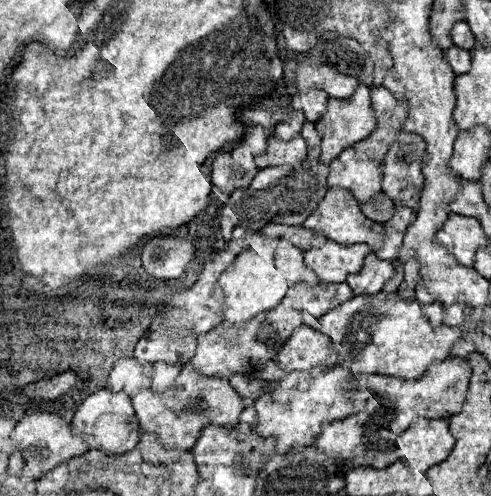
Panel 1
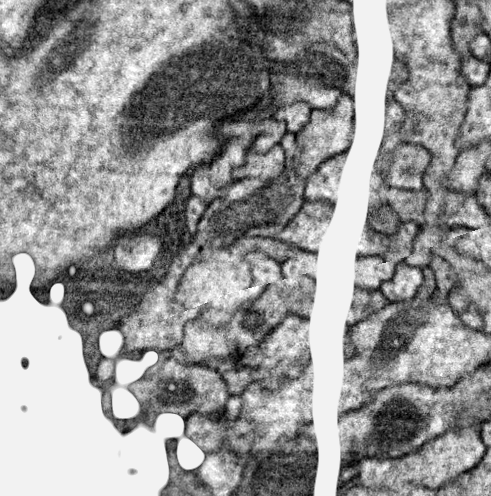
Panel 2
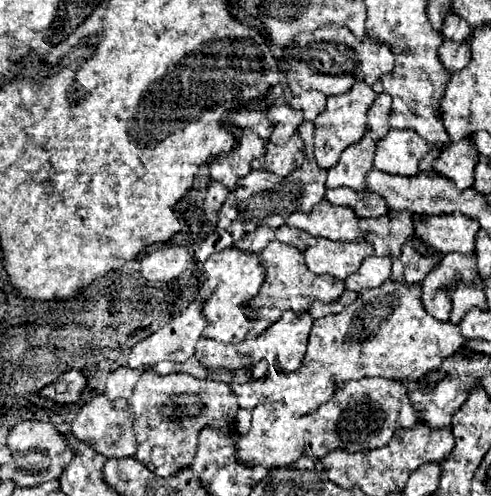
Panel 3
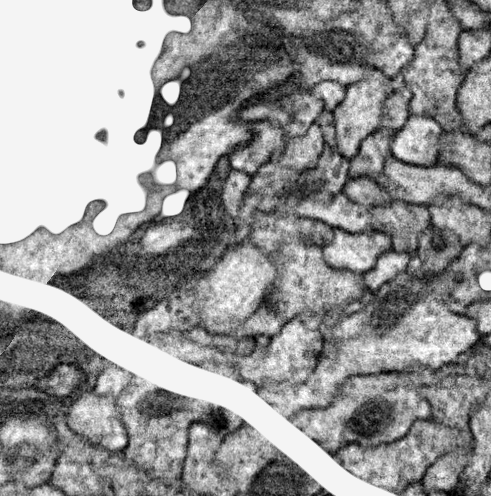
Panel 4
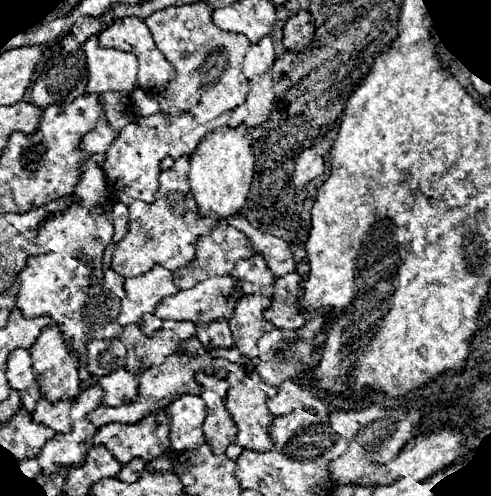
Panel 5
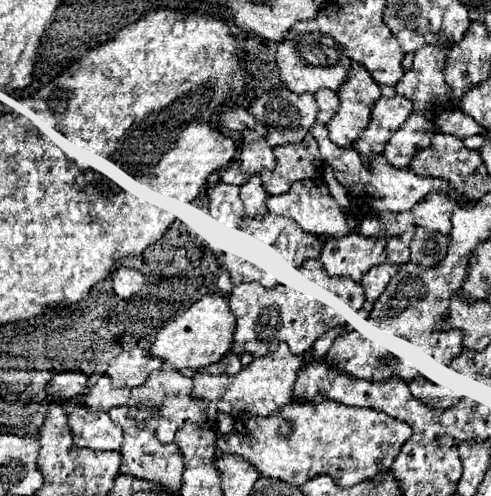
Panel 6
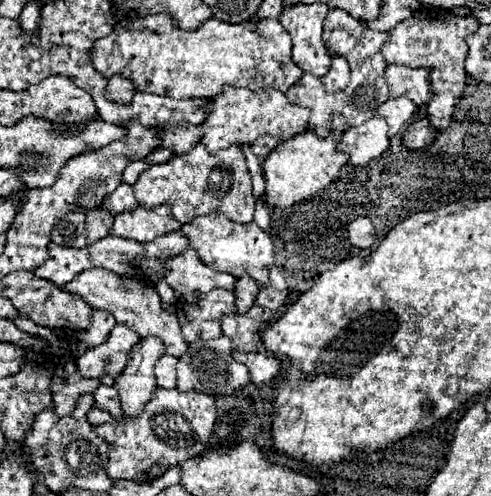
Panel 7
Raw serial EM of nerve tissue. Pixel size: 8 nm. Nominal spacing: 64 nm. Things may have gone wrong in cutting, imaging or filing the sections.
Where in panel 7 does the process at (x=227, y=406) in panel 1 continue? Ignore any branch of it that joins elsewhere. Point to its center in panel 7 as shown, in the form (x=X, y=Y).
(x=343, y=35)

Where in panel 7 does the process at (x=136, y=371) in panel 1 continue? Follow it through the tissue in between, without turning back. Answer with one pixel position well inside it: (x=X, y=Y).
(x=396, y=110)

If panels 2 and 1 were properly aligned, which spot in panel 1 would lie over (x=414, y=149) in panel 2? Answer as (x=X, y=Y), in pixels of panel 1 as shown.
(x=408, y=137)

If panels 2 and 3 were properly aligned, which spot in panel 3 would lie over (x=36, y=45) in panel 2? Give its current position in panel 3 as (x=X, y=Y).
(x=66, y=34)

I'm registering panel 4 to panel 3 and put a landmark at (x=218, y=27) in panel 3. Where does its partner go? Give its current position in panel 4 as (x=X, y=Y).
(x=236, y=19)

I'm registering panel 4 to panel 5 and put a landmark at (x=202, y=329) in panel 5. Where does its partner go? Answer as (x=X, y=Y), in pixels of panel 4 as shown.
(x=339, y=178)

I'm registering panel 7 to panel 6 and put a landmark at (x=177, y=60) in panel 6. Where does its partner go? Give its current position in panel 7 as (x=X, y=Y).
(x=313, y=424)

